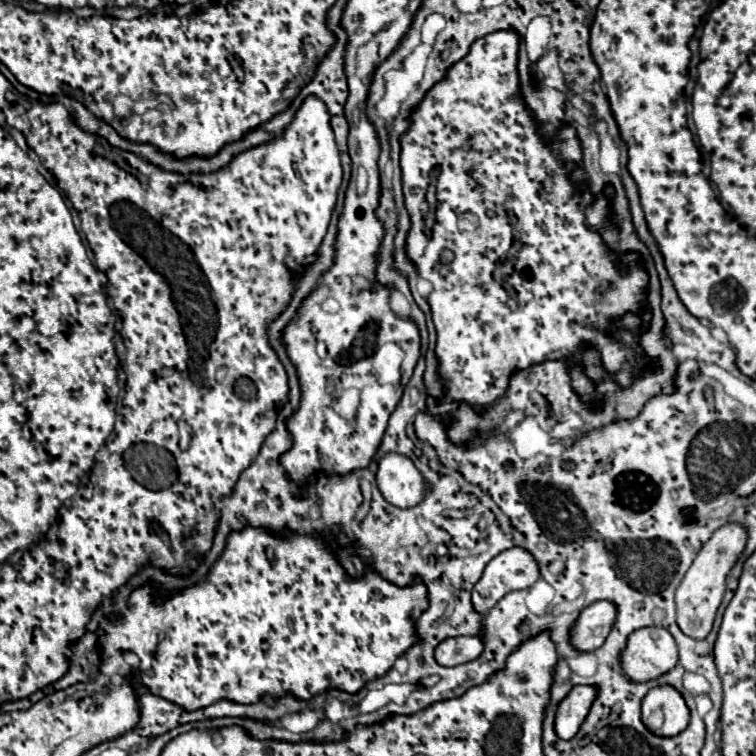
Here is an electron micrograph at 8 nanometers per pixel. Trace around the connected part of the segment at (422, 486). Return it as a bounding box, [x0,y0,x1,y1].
[376,453,426,509]

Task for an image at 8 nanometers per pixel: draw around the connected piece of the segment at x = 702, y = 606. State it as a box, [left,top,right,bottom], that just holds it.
[676,523,746,639]

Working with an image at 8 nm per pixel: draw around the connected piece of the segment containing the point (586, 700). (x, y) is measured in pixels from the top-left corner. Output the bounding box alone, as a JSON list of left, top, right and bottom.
[554,685,596,739]

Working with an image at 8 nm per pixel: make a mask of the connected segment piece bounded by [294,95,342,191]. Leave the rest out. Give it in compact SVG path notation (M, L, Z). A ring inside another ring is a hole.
M308 95L304 103L300 105L300 111L296 111L294 119L304 119L304 183L326 183L326 175L332 175L334 163L338 165L336 173L336 191L340 187L340 155L334 141L334 131L330 125L330 113L324 101L320 101L316 95Z

